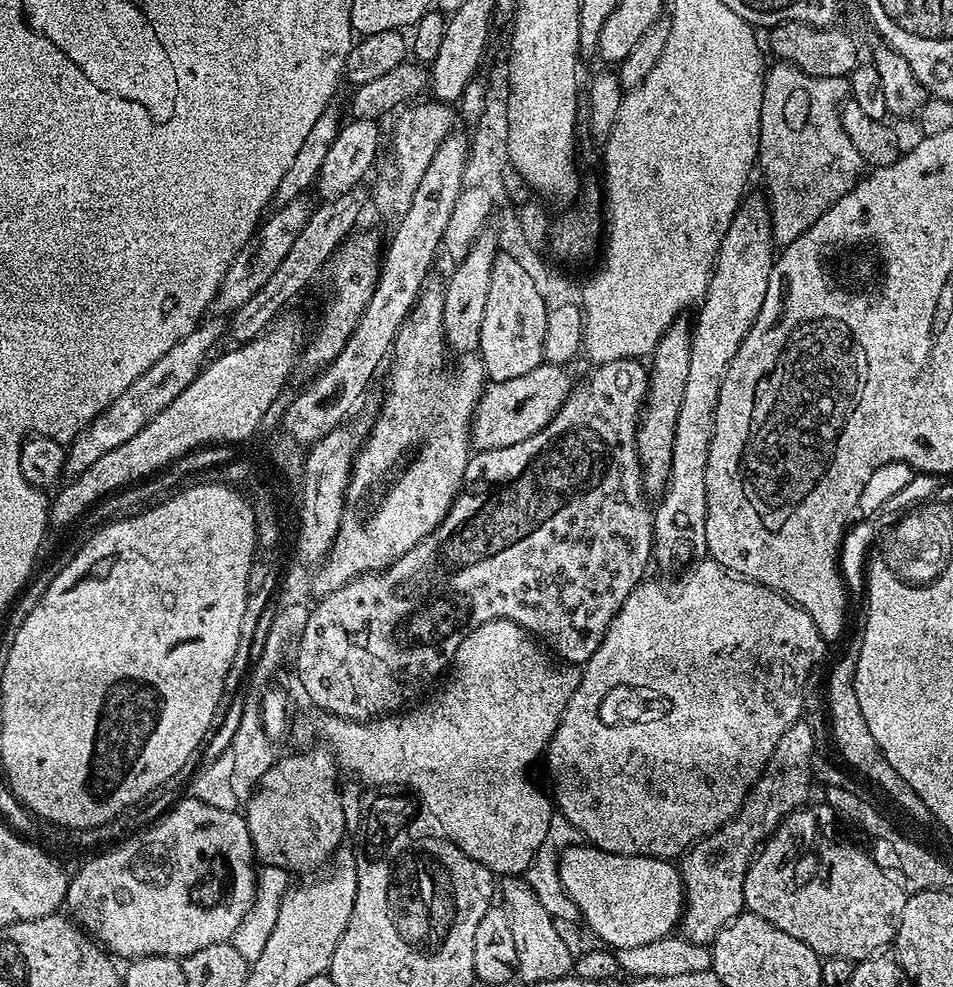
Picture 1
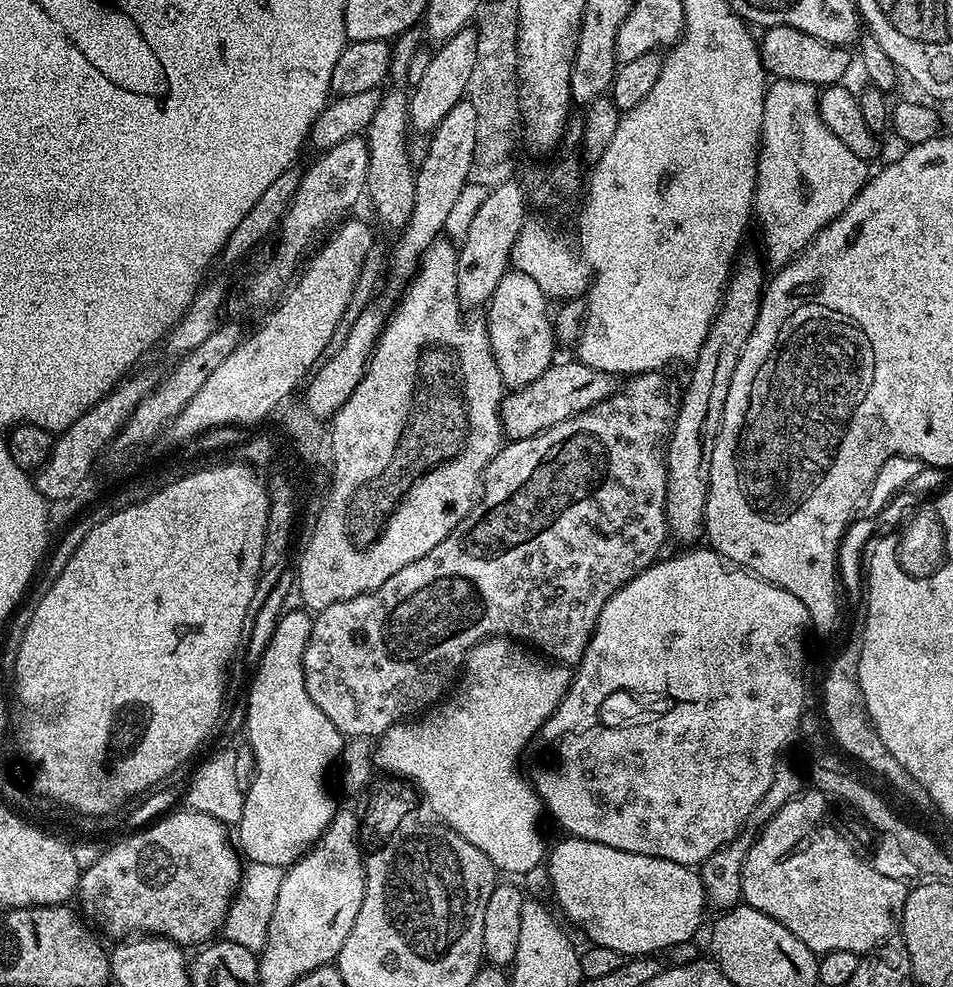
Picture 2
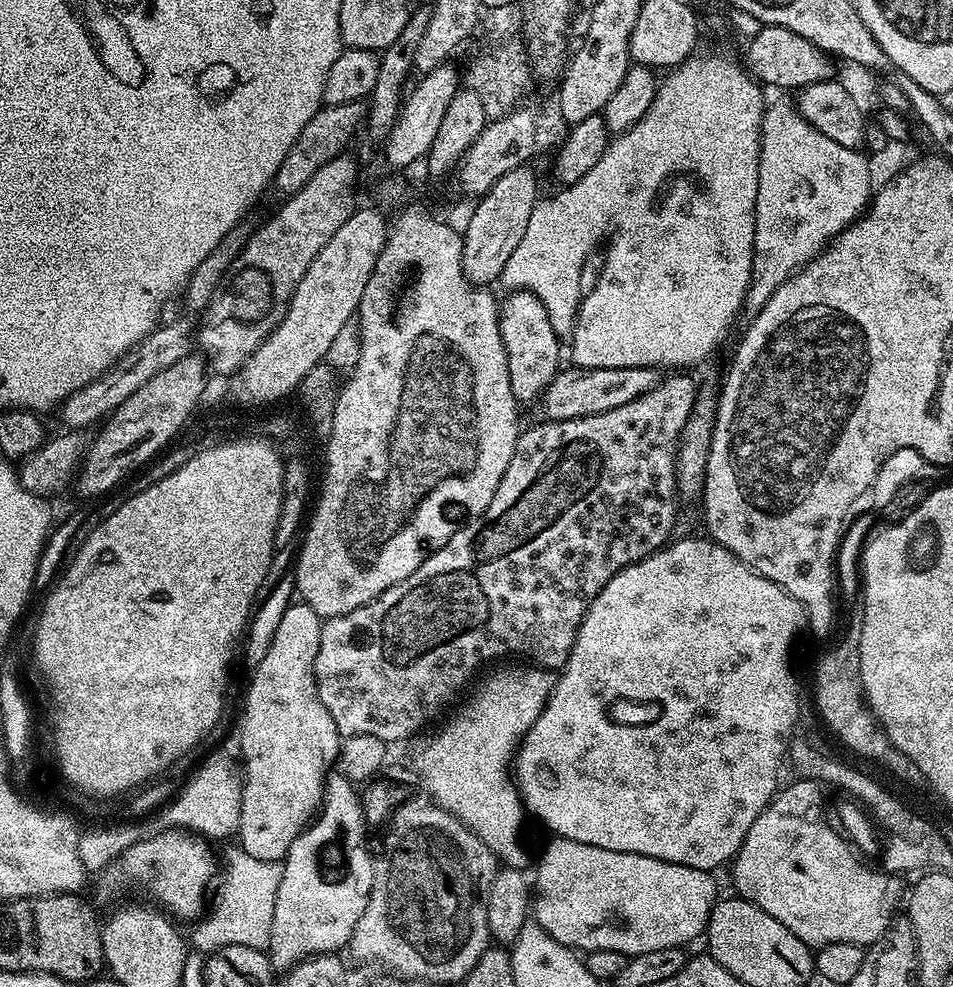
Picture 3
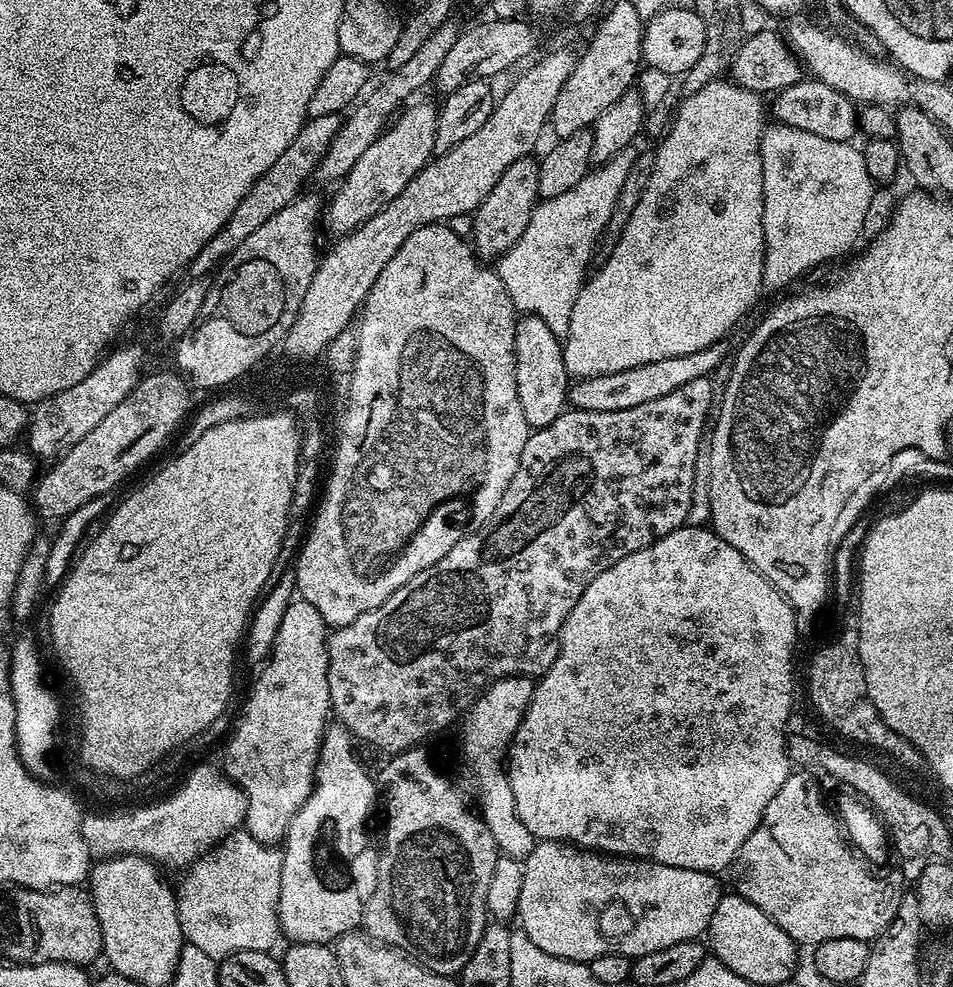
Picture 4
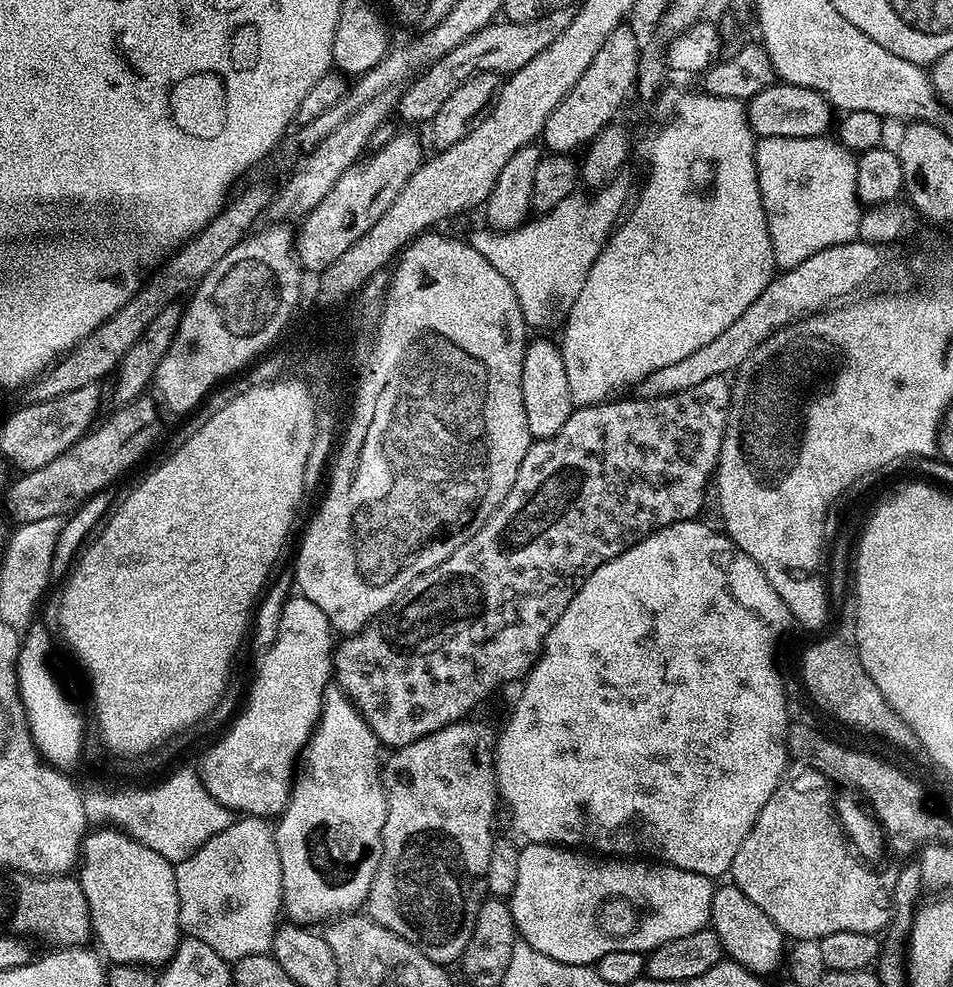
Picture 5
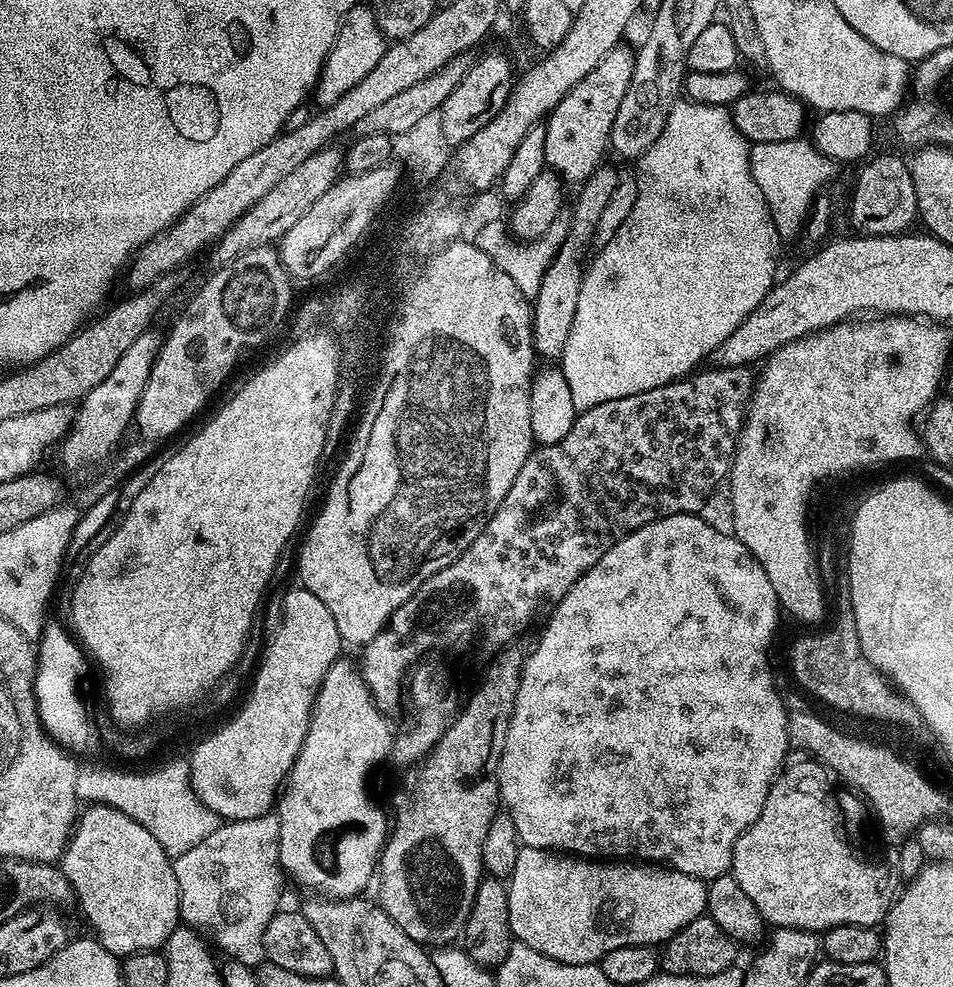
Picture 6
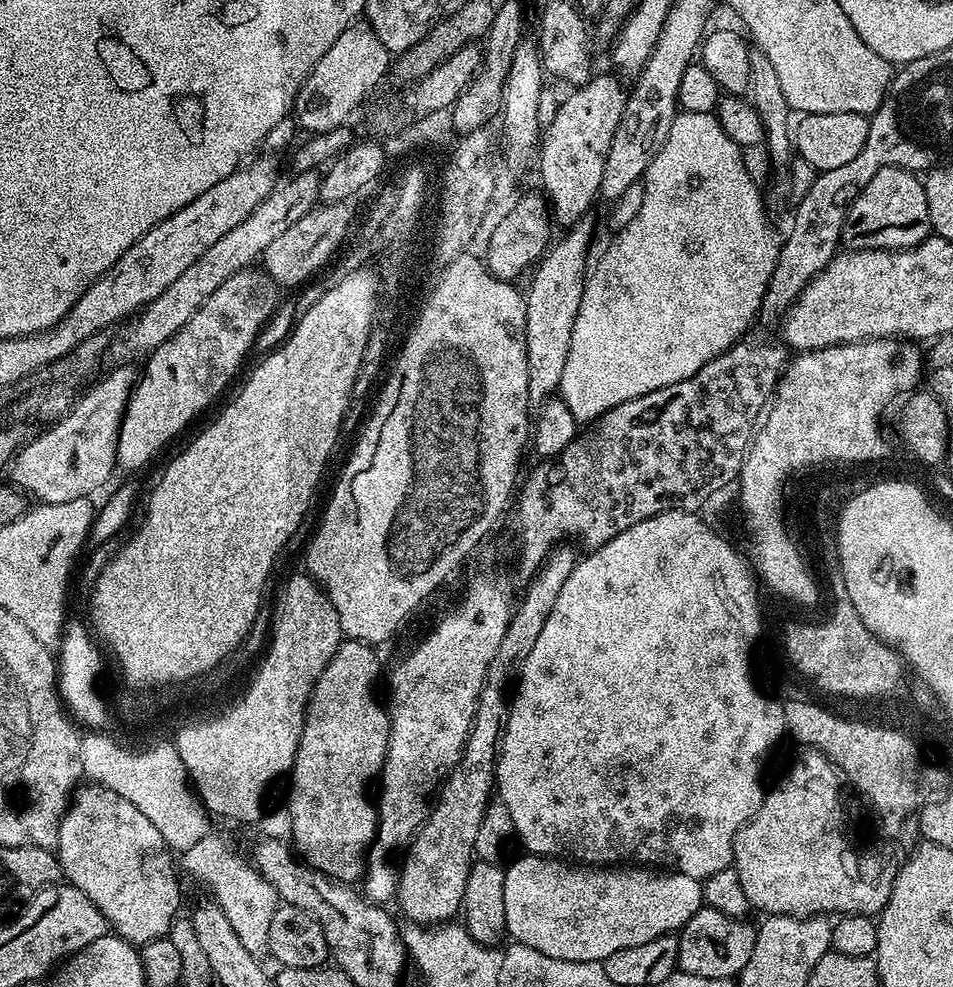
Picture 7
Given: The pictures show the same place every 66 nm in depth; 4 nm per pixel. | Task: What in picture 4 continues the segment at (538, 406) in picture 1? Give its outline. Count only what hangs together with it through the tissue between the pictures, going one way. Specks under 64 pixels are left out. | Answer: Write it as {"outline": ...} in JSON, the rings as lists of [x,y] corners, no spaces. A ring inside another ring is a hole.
{"outline":[[[721,342],[706,346],[706,350],[696,350],[694,354],[682,354],[678,358],[662,358],[662,362],[646,362],[642,366],[634,366],[630,370],[618,370],[601,376],[586,376],[577,379],[568,389],[568,404],[581,412],[605,412],[606,410],[630,410],[630,406],[642,406],[642,402],[654,402],[654,398],[662,398],[672,393],[686,382],[694,382],[694,378],[711,377],[712,371],[728,356],[727,343]]]}

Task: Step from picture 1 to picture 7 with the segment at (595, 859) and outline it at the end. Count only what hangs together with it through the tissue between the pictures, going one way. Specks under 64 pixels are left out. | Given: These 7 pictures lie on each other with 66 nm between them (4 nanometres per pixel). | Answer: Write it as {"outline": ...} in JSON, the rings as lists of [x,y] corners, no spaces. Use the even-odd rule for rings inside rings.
{"outline":[[[531,854],[521,855],[521,860],[516,860],[507,865],[504,877],[506,886],[506,932],[515,943],[530,946],[530,950],[538,950],[550,958],[562,958],[566,962],[602,962],[610,958],[610,954],[618,950],[626,950],[626,946],[642,946],[642,942],[654,942],[654,938],[671,936],[679,933],[690,918],[704,904],[704,889],[701,881],[690,878],[681,872],[671,870],[657,870],[652,866],[581,866],[576,862],[569,862],[564,858],[553,858],[551,856],[534,856]]]}

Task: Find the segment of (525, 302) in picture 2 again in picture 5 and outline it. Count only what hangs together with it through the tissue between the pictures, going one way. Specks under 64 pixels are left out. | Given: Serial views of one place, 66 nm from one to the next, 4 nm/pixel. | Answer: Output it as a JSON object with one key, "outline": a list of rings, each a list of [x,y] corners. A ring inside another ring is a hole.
{"outline":[[[529,339],[528,349],[522,358],[522,406],[526,406],[526,426],[533,441],[550,438],[566,426],[574,405],[570,382],[566,378],[566,362],[557,341]]]}

